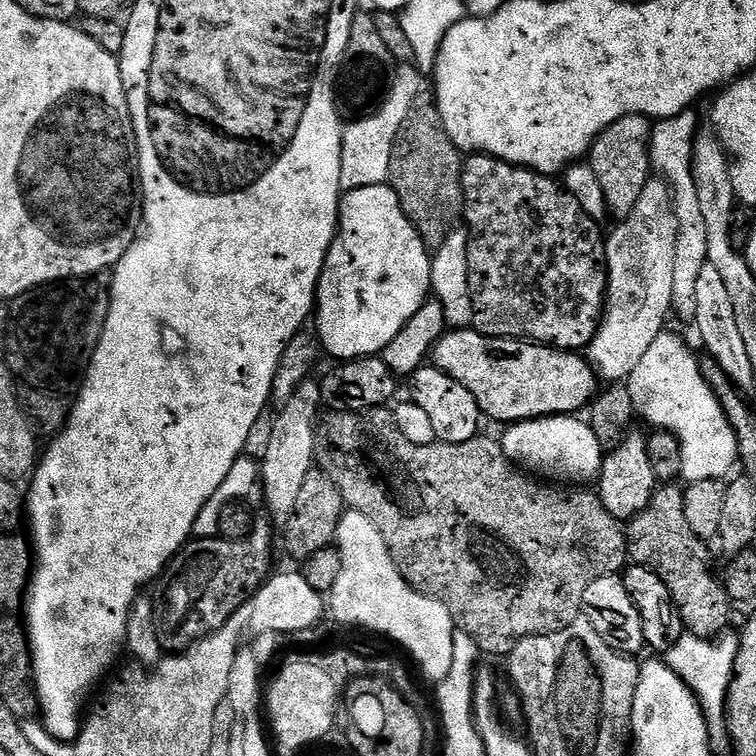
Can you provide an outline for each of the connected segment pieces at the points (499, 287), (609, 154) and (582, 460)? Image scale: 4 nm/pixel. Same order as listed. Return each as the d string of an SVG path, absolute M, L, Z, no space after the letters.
M472 154L464 160L464 169L460 172L460 185L464 195L462 220L468 234L468 265L470 266L470 302L474 306L472 328L484 336L503 336L505 340L526 340L534 344L543 344L549 348L561 350L584 350L592 343L596 332L600 329L600 321L604 315L604 297L608 294L608 269L604 262L605 237L600 237L601 225L591 220L578 206L578 198L574 198L564 189L563 183L551 176L543 176L530 168L519 168L517 164L508 164L487 154Z
M623 116L618 118L600 136L592 141L590 163L594 174L598 174L598 183L602 194L606 196L609 213L616 218L623 218L634 210L634 202L646 190L653 175L652 166L652 130L654 124L646 116Z
M575 415L541 416L538 420L521 420L503 429L500 449L517 468L536 478L560 486L588 486L597 479L604 465L606 452L601 448L588 422L576 420Z

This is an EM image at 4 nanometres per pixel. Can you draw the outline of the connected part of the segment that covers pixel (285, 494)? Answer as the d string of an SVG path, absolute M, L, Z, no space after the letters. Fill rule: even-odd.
M309 378L296 387L294 398L290 398L290 402L286 402L286 406L275 413L276 421L272 424L268 445L264 448L264 464L262 460L259 465L262 492L264 488L264 500L272 511L273 521L287 520L294 510L294 502L298 502L298 493L302 490L306 474L314 471L316 433L321 412L320 385L315 379Z

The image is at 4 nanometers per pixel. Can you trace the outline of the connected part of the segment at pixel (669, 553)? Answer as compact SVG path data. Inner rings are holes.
M657 487L656 493L650 498L650 506L646 506L646 510L642 510L642 514L635 516L627 525L626 535L631 563L648 568L658 574L662 582L666 582L666 590L670 590L676 612L691 635L710 640L729 627L728 615L734 609L734 604L728 599L721 577L712 573L709 545L699 540L686 523L683 487Z

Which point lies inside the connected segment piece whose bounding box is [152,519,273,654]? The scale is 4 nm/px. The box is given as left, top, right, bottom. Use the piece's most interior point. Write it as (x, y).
(209, 579)

